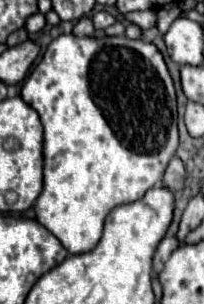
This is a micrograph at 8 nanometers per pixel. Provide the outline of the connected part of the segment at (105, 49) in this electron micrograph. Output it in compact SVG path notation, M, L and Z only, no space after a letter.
M73 33L69 35L59 35L57 39L53 39L43 55L43 59L39 61L39 65L31 71L29 79L23 83L21 89L21 97L25 103L29 103L41 117L43 126L43 191L37 197L35 203L35 215L37 221L47 227L59 241L61 245L69 251L69 253L87 253L91 251L99 239L101 239L101 231L103 231L103 221L107 217L107 213L123 203L133 203L137 199L141 199L145 195L147 189L155 187L161 183L163 171L171 159L171 155L177 149L179 143L179 135L177 135L177 103L175 103L175 87L171 81L171 75L167 71L167 65L163 61L163 55L159 53L159 69L157 69L157 47L153 43L147 43L143 39L127 39L127 37L77 37Z

